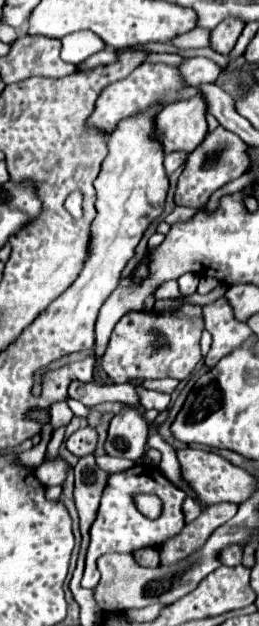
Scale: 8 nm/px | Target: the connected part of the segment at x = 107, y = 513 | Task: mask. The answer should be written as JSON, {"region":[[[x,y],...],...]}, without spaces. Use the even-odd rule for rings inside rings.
{"region":[[[134,465],[128,471],[110,475],[108,483],[102,491],[98,517],[90,529],[90,547],[88,547],[88,555],[86,555],[86,571],[84,571],[82,587],[94,589],[98,585],[98,581],[100,581],[100,571],[96,567],[98,557],[102,557],[106,553],[130,553],[130,555],[134,555],[138,549],[144,549],[144,547],[158,549],[168,539],[176,537],[186,525],[184,513],[182,513],[184,499],[186,499],[186,493],[180,491],[158,469],[154,469],[150,465]],[[138,493],[152,493],[152,495],[160,497],[162,513],[158,519],[148,519],[138,511],[138,507],[134,503],[134,497]]]}

